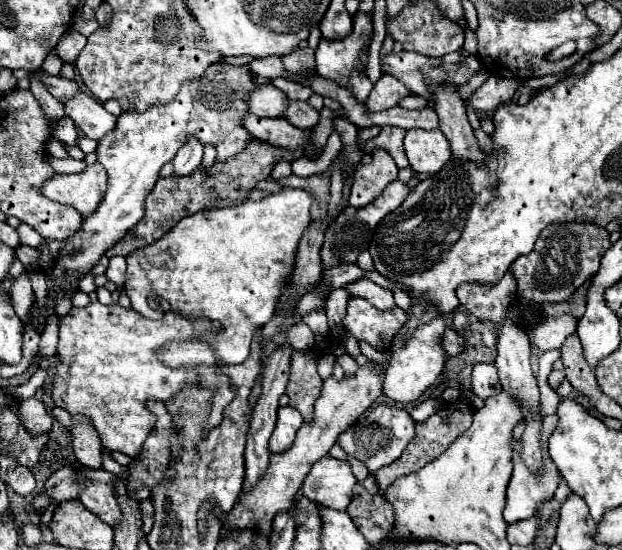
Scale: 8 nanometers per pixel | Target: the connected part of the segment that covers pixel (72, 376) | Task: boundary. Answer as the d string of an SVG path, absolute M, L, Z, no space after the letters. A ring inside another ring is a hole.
M90 302L84 308L72 308L62 320L60 320L60 340L58 340L58 364L52 378L52 400L56 406L64 408L72 416L84 416L88 422L96 428L100 442L108 450L122 452L130 458L136 458L140 454L140 448L154 428L154 414L146 410L144 402L148 398L166 402L170 396L174 396L180 388L190 384L200 384L204 388L210 388L214 392L212 398L212 412L208 418L206 428L216 428L222 422L222 412L226 404L234 400L234 388L230 386L230 380L222 374L218 374L218 366L200 366L200 368L166 368L156 358L156 350L160 350L164 344L174 340L190 340L190 338L202 338L210 332L218 332L220 324L212 320L188 320L178 312L166 312L162 320L148 320L140 312L132 308L122 308L120 304L104 306L100 302Z

